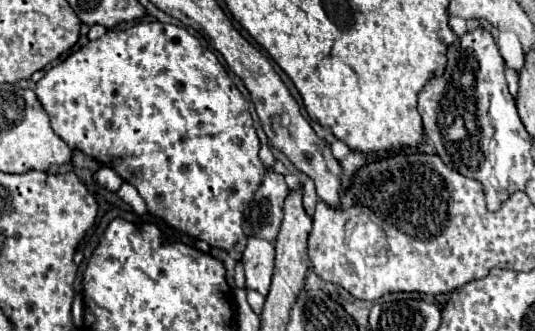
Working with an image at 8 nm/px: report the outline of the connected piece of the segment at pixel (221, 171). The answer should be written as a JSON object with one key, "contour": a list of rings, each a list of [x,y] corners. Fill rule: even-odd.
{"contour":[[[138,22],[126,30],[108,30],[102,38],[88,42],[86,46],[82,46],[80,50],[76,50],[74,54],[70,54],[64,62],[52,66],[38,82],[36,82],[36,96],[42,104],[42,108],[46,110],[46,114],[50,116],[50,124],[54,128],[54,132],[68,144],[68,146],[76,146],[78,150],[84,150],[84,154],[96,158],[98,162],[114,168],[118,172],[118,176],[136,186],[136,190],[140,192],[140,196],[144,198],[150,214],[164,218],[172,228],[190,234],[198,240],[206,240],[210,246],[222,248],[222,250],[230,250],[238,240],[244,238],[242,232],[242,212],[246,208],[246,204],[252,200],[254,192],[258,190],[266,168],[262,166],[260,158],[258,158],[258,150],[260,150],[260,140],[256,136],[254,130],[253,119],[250,114],[250,102],[240,94],[240,90],[232,84],[228,72],[224,70],[224,66],[218,62],[218,58],[200,46],[200,42],[188,34],[184,28],[174,26],[174,24],[162,24],[162,22]],[[206,76],[216,76],[218,80],[218,88],[216,90],[206,90]]]}

